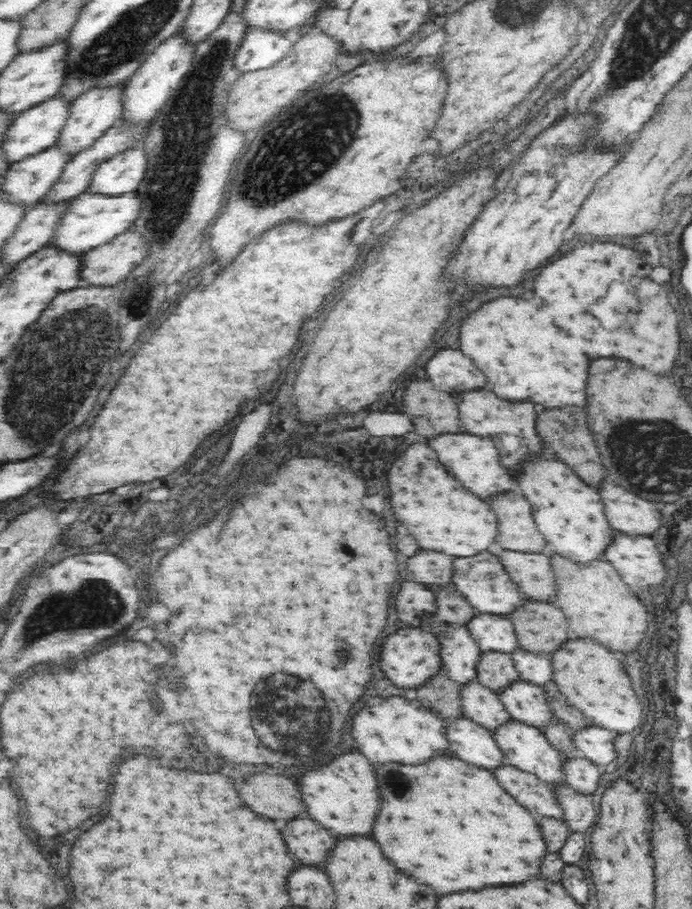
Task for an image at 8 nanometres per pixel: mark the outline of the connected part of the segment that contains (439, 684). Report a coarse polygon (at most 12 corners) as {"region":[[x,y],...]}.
{"region":[[446,676],[420,688],[432,712],[460,720],[461,688]]}

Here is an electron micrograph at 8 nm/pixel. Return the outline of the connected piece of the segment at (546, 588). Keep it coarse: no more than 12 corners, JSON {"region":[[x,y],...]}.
{"region":[[502,552],[508,574],[534,600],[556,596],[550,558]]}

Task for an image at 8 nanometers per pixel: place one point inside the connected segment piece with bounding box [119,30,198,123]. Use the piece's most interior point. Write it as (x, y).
(162, 73)

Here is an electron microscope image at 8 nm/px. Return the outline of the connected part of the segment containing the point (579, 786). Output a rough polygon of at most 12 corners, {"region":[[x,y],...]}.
{"region":[[566,756],[565,784],[590,794],[598,788],[598,765]]}

